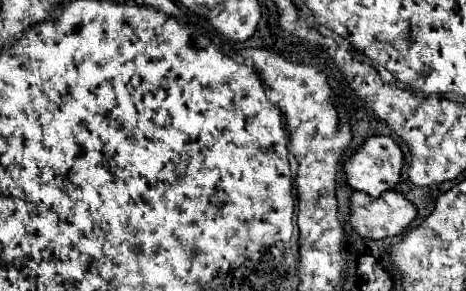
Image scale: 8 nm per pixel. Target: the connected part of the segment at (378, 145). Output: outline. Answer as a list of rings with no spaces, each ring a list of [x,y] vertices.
[[[370,136],[344,164],[346,180],[354,190],[362,190],[374,198],[378,194],[392,190],[400,182],[400,172],[404,166],[404,152],[392,136]]]

